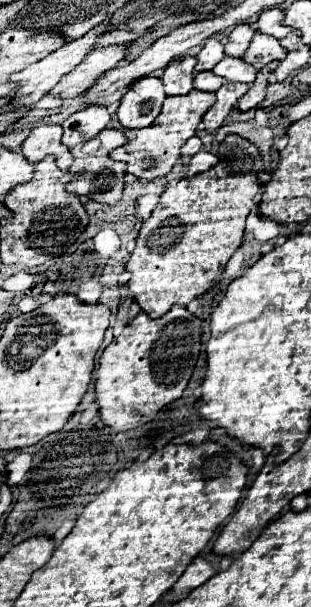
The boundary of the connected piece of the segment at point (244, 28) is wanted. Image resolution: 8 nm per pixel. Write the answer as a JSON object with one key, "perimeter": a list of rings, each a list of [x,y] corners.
{"perimeter":[[[238,24],[226,38],[226,44],[224,44],[226,54],[234,58],[242,58],[252,42],[252,36],[254,36],[254,30],[250,24]]]}

